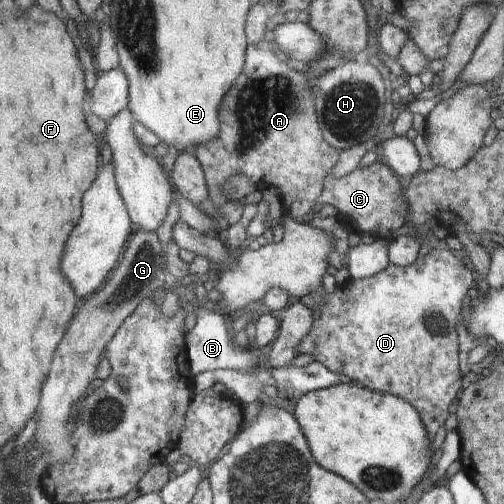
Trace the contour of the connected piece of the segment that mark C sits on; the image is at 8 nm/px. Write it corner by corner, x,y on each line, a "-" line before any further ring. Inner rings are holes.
379,162
364,168
356,168
347,176
335,178
331,172
323,183
317,209
332,204
338,213
346,216
354,230
368,232
372,237
388,240
406,228
405,216
409,207
403,198
403,181
393,174
389,166

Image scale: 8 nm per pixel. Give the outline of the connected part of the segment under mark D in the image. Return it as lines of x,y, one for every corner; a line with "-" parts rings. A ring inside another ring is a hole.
434,247
433,250
422,260
416,260
413,264
406,267
395,266
394,264
389,264
384,270
370,276
366,279
350,279
346,284
342,286
338,285
337,290
333,294
329,294
326,300
326,304
322,306
316,306
311,309
313,312
313,326
305,340
300,342
298,345
298,351
300,353
308,353
314,357
314,361
321,363
328,371
331,371
334,375
344,375
346,378
350,378
353,383
363,381
368,389
376,390
377,392
389,393
394,397
400,398
405,402
408,402
411,406
416,408
416,411
421,416
424,427
428,432
429,438
433,442
436,431
440,426
444,425
450,414
450,404
454,402
454,399
459,397
460,392
464,388
461,373
459,369
458,353
459,353
459,340
457,326
460,320
462,304
468,296
468,291
470,286
475,284
475,274
474,272
467,270
463,267
462,262
459,258
456,258
454,254
448,249

